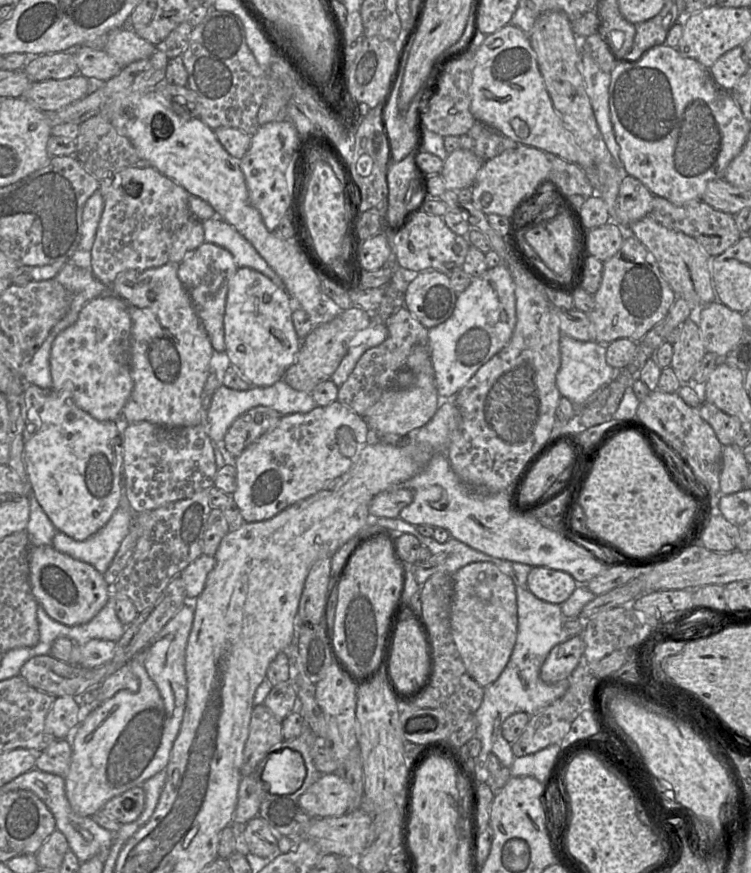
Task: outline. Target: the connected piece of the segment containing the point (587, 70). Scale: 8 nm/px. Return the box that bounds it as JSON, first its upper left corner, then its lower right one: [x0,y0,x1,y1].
[581,52,624,169]

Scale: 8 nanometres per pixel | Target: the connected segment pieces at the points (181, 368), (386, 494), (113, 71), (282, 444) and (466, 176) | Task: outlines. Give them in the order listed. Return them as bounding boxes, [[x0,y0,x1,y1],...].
[[111,263,214,428],[369,487,413,518],[63,46,122,83],[233,401,367,522],[440,147,484,190]]

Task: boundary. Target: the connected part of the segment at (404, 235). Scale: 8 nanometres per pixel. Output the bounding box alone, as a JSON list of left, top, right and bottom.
[389,213,470,276]

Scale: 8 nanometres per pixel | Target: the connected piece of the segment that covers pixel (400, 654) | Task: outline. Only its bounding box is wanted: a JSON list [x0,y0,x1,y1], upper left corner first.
[390,618,430,694]

